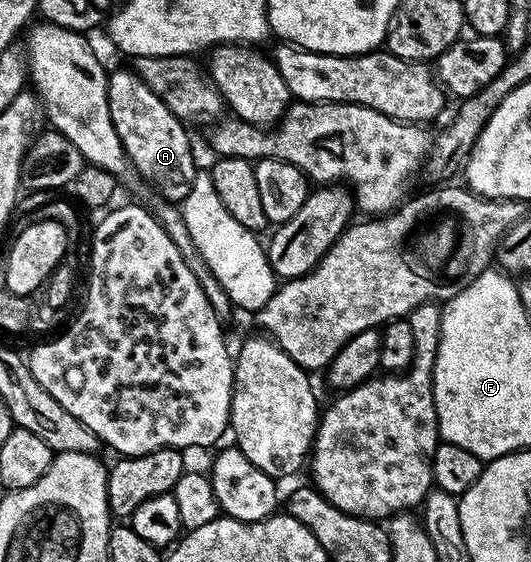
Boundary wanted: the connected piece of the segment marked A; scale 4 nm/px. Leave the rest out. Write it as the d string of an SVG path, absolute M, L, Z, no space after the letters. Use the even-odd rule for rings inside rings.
M130 67L119 68L108 75L107 93L113 126L138 179L152 180L164 201L183 201L190 194L197 175L191 140L187 137L188 125L177 119L173 110L169 110L169 106L165 106L165 102L157 98L157 94L153 94L153 90L149 90L149 86L145 86L143 79Z

